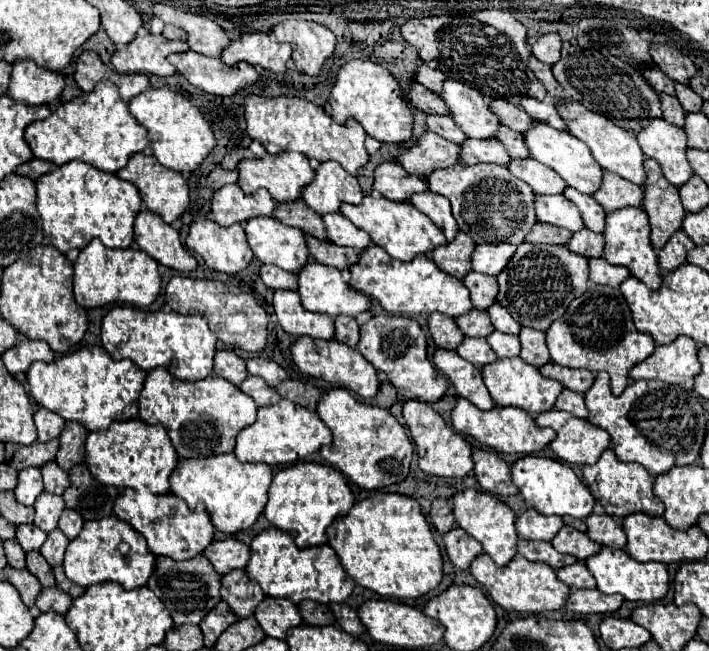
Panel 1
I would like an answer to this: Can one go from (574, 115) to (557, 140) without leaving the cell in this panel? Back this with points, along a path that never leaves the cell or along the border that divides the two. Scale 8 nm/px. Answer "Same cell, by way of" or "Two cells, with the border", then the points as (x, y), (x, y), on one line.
Two cells, with the border (569, 131), (574, 137), (583, 141), (590, 148), (592, 155), (603, 170)

